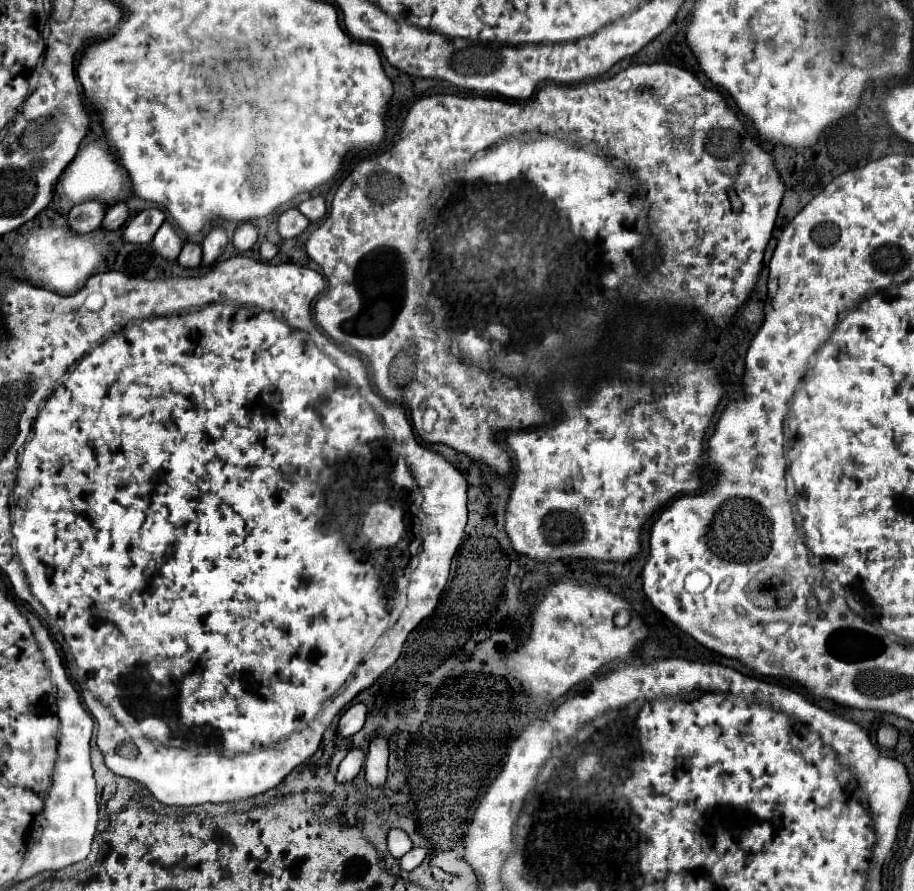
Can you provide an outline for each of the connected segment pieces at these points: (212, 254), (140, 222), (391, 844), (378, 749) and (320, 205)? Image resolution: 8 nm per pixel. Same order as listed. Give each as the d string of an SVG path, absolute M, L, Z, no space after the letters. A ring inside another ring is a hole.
M214 225L214 227L210 229L210 233L204 237L204 243L202 243L202 253L204 253L204 257L202 257L202 261L204 261L206 265L212 265L212 263L222 255L226 243L228 243L228 235L226 235L224 227Z
M156 207L140 211L124 229L124 239L130 243L150 243L160 225L164 223L164 213Z
M392 829L392 831L388 833L388 851L390 851L392 857L400 859L400 857L404 857L410 849L412 849L412 841L410 841L410 837L408 837L404 831Z
M374 737L366 755L366 781L374 787L386 781L386 763L388 763L388 741L386 737Z
M316 195L312 199L306 199L298 205L298 209L310 219L310 221L320 221L326 215L326 205L324 205L324 197Z

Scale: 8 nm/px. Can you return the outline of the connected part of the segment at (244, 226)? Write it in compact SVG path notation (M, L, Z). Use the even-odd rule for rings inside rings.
M240 223L234 231L232 243L238 251L248 251L252 249L252 245L258 241L258 227L254 223Z

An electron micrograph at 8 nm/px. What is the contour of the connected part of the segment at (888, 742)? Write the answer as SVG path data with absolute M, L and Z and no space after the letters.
M880 727L878 735L876 735L876 743L880 749L892 749L896 745L898 739L898 731L894 727Z

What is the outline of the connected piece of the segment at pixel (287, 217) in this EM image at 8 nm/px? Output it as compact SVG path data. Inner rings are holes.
M288 209L278 217L278 233L282 235L282 239L300 235L308 225L310 221L298 209Z

